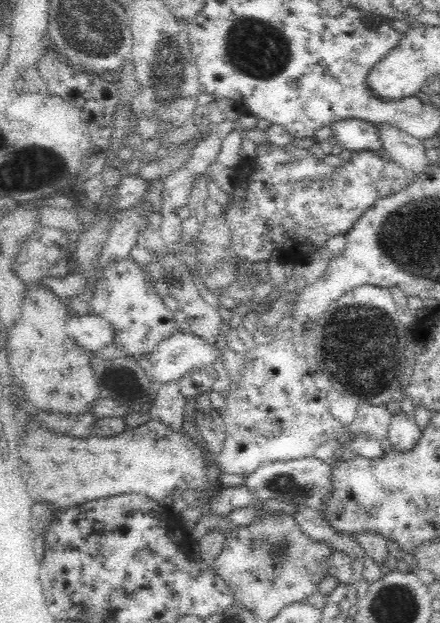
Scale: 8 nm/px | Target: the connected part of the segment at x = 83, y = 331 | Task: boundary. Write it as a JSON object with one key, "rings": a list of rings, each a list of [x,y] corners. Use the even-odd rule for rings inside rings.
{"rings":[[[69,301],[69,321],[67,321],[67,336],[75,338],[77,344],[88,347],[96,354],[102,347],[113,345],[115,328],[107,320],[88,312],[79,312],[78,303]],[[73,310],[77,310],[77,317],[73,317]]]}

